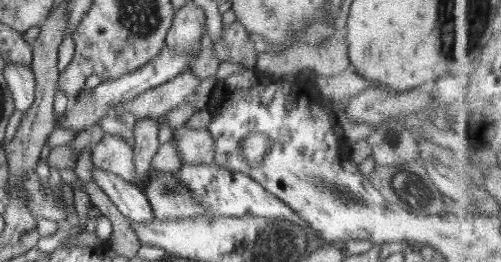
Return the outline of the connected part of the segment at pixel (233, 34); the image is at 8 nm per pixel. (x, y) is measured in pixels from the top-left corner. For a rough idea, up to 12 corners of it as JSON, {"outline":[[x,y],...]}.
{"outline":[[223,24],[214,44],[219,60],[255,66],[254,42],[243,24]]}

